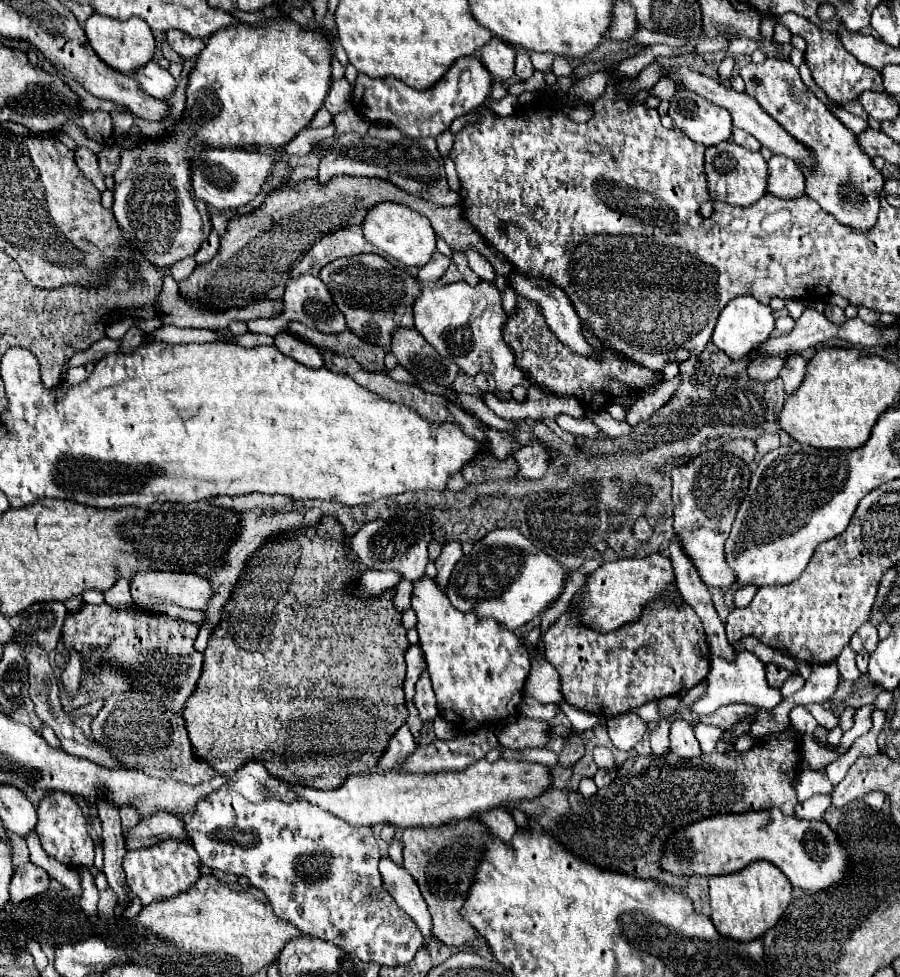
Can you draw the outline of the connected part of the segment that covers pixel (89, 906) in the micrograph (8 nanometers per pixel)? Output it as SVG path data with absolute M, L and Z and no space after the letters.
M80 868L78 876L80 876L80 906L84 908L84 912L92 916L92 922L94 922L96 904L98 904L98 888L94 884L94 874L90 872L90 868Z

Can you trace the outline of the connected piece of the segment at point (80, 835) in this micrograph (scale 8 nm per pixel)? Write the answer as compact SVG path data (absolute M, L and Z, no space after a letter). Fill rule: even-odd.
M62 792L56 794L46 794L38 806L38 824L36 824L36 834L40 838L40 844L44 852L58 860L60 864L66 866L92 866L94 864L94 840L88 836L88 820L82 814L78 802ZM84 826L84 828L80 828Z

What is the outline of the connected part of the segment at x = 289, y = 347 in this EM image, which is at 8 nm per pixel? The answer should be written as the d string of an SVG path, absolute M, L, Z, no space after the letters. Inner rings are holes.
M280 332L276 338L276 348L284 354L284 356L290 356L292 360L298 360L300 364L308 366L308 368L320 368L324 366L324 360L322 360L322 354L308 342L288 334L288 332Z

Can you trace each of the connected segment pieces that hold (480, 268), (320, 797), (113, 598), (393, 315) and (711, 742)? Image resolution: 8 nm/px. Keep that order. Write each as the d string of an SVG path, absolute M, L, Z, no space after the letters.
M466 248L464 254L466 254L466 258L468 258L470 268L480 276L480 280L486 280L486 282L494 284L496 272L494 272L492 264L490 264L484 256L480 256L480 252L476 252L476 248Z
M480 760L466 770L412 774L412 772L388 772L388 774L358 774L346 778L346 782L336 790L312 790L304 786L292 786L290 790L308 800L310 804L322 808L324 812L352 824L352 826L376 826L394 824L402 830L406 828L438 828L452 824L462 818L476 816L480 812L492 810L494 806L504 806L510 800L534 798L544 788L550 786L550 776L542 764L520 764Z
M126 580L116 582L116 586L112 586L112 590L108 590L104 596L106 596L106 602L108 602L110 606L116 606L116 608L126 608L126 606L132 606L130 584L128 584Z
M358 254L350 258L338 258L320 270L320 280L332 294L334 304L346 318L346 326L360 340L390 350L392 332L396 328L414 328L412 308L422 290L418 278L394 268L386 258L378 254Z
M700 723L700 726L696 726L694 730L696 730L696 738L700 740L702 751L705 754L710 754L715 751L718 740L726 732L724 729L708 726L703 723Z

